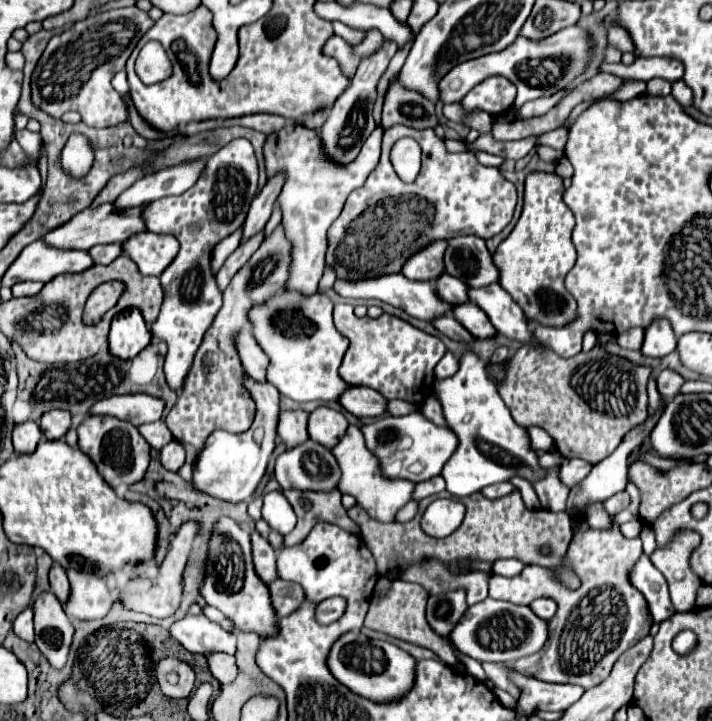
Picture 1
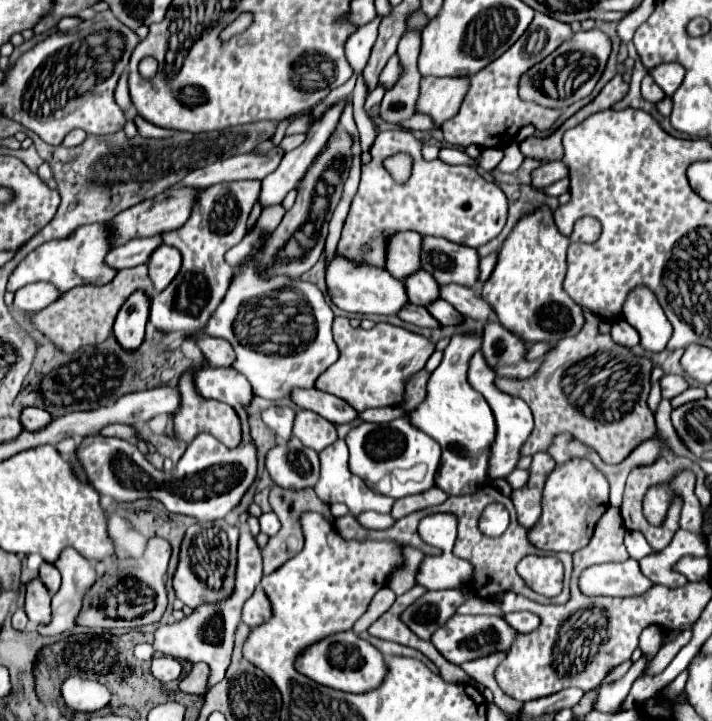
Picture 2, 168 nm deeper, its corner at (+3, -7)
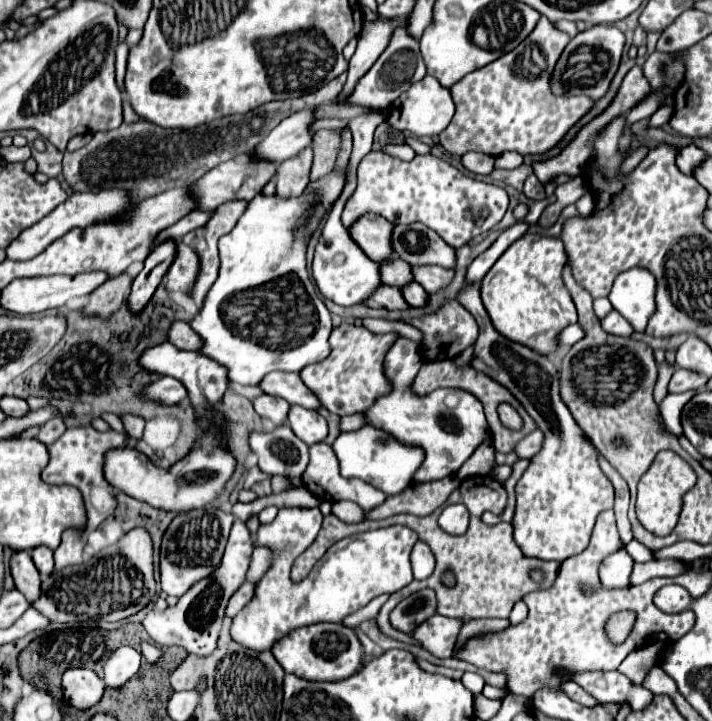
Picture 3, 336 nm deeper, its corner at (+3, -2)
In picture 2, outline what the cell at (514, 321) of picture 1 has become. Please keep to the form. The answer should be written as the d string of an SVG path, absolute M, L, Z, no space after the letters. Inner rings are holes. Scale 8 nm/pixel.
M448 284L440 286L440 298L450 302L460 314L474 318L474 320L494 320L492 306L476 294L472 288L460 286L460 284Z

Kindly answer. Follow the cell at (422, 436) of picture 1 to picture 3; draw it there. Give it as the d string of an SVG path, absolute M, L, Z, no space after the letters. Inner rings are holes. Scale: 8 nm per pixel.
M368 425L358 431L340 433L332 449L338 457L342 477L358 477L374 485L376 489L382 489L386 495L396 495L398 491L404 491L412 483L412 475L424 459L424 451L420 451L418 447L406 447L398 443L392 435Z

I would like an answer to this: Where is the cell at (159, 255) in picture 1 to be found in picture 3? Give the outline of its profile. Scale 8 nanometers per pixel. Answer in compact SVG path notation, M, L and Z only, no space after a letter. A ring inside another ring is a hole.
M178 243L176 259L166 273L166 289L170 293L188 295L188 287L192 287L192 279L196 279L196 271L200 271L200 259L196 259L196 251L192 251L184 243Z

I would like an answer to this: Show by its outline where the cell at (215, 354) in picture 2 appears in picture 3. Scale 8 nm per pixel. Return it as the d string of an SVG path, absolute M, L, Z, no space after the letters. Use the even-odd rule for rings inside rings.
M176 321L170 327L168 341L172 345L176 345L178 349L184 349L184 351L198 351L198 347L202 345L200 343L200 337L192 331L192 327L186 321Z

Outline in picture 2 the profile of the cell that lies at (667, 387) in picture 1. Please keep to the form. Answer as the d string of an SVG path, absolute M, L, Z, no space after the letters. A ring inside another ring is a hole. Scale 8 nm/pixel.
M666 374L660 380L662 386L662 398L672 400L674 396L678 396L680 392L684 392L688 388L688 382L682 376L674 376L674 374Z

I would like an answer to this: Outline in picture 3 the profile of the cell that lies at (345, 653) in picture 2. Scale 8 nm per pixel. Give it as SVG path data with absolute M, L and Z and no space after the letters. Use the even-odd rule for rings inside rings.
M314 623L290 631L272 645L272 655L286 673L294 673L308 681L340 681L354 675L362 667L360 641L354 629L342 623Z

